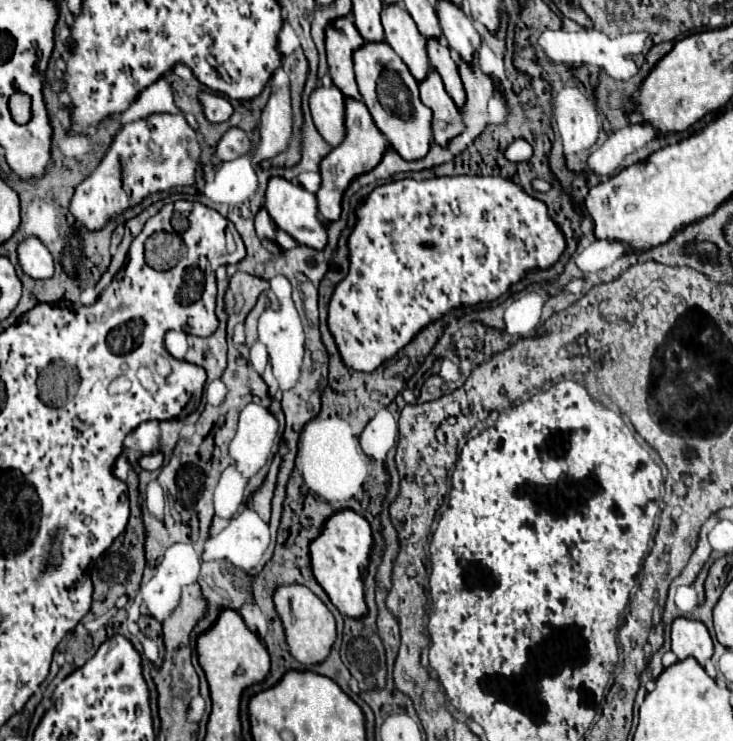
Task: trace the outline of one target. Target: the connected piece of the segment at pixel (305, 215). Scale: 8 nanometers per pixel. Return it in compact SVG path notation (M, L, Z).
M273 177L269 179L267 185L267 195L265 195L265 209L269 211L273 223L289 233L299 245L311 247L315 251L323 251L327 245L327 229L319 219L319 209L317 209L317 201L315 195L311 195L307 189L303 189L299 183L291 183L285 181L283 177Z

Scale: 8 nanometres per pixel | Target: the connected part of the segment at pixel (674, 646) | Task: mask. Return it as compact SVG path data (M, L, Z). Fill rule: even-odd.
M679 617L671 627L671 651L679 661L693 657L701 667L713 657L713 641L701 621Z

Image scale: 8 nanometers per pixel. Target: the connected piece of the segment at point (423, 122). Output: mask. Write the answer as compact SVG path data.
M383 41L383 45L363 45L355 53L355 75L357 85L363 95L375 125L387 137L389 145L405 159L417 161L429 153L433 133L431 133L431 109L419 99L419 83L411 77L407 65L399 61L397 53Z

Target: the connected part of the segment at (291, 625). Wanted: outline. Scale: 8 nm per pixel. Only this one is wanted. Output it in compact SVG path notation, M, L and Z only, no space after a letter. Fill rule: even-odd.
M285 585L283 589L275 591L275 607L279 609L291 655L303 665L323 663L337 639L335 619L327 605L305 585Z

